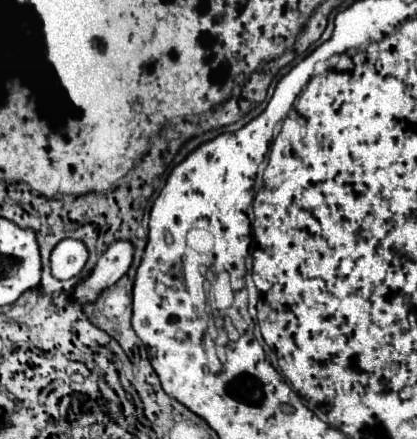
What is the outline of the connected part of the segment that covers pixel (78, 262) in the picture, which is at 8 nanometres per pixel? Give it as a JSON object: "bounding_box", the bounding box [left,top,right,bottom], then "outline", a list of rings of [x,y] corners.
{"bounding_box":[50,239,88,281],"outline":[[[64,239],[52,251],[52,257],[50,257],[52,275],[62,281],[72,279],[84,269],[86,261],[88,261],[88,247],[82,241]]]}

